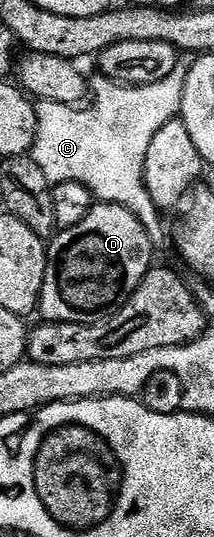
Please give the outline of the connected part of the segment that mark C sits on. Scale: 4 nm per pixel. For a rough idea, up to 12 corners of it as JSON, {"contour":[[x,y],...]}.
{"contour":[[192,58],[161,83],[41,101],[29,156],[52,186],[125,207],[172,248],[145,174]]}

